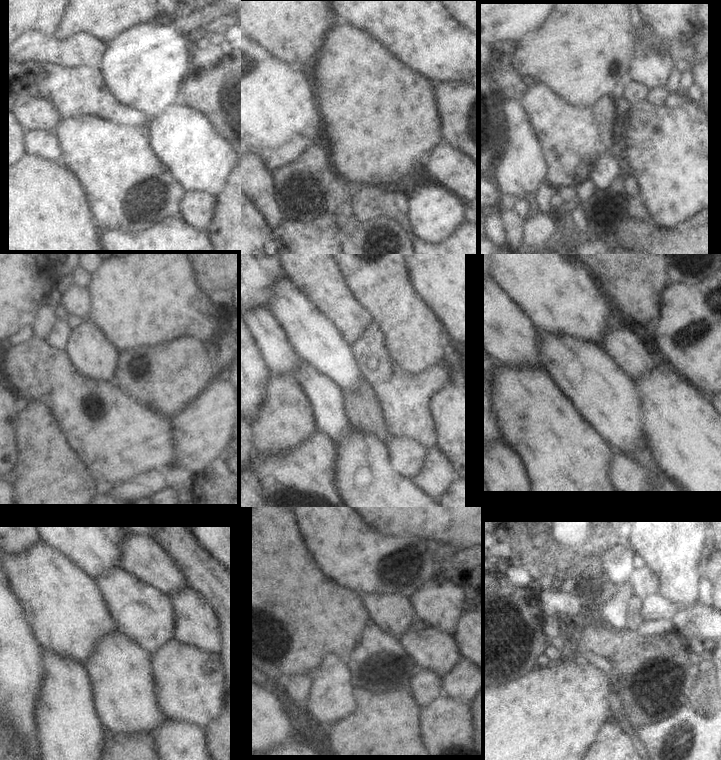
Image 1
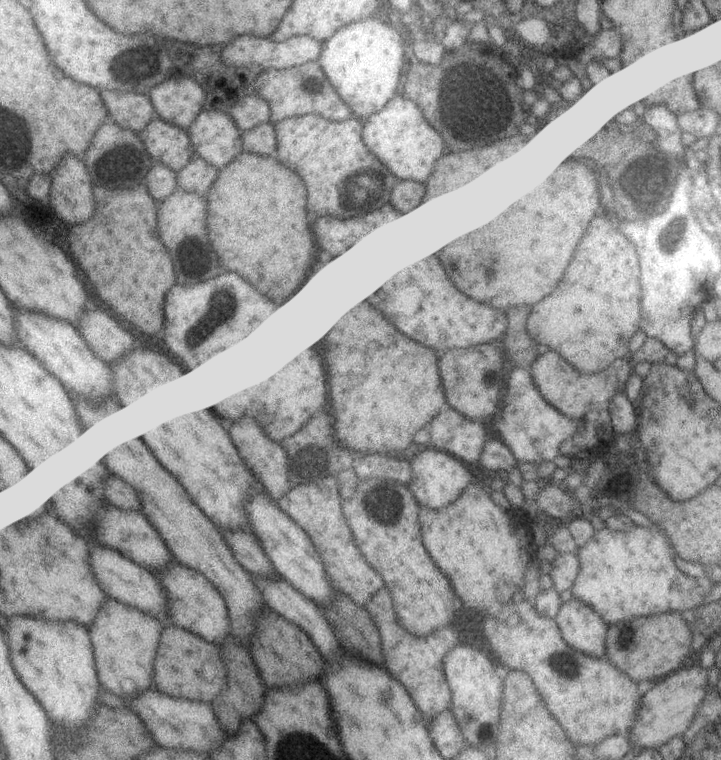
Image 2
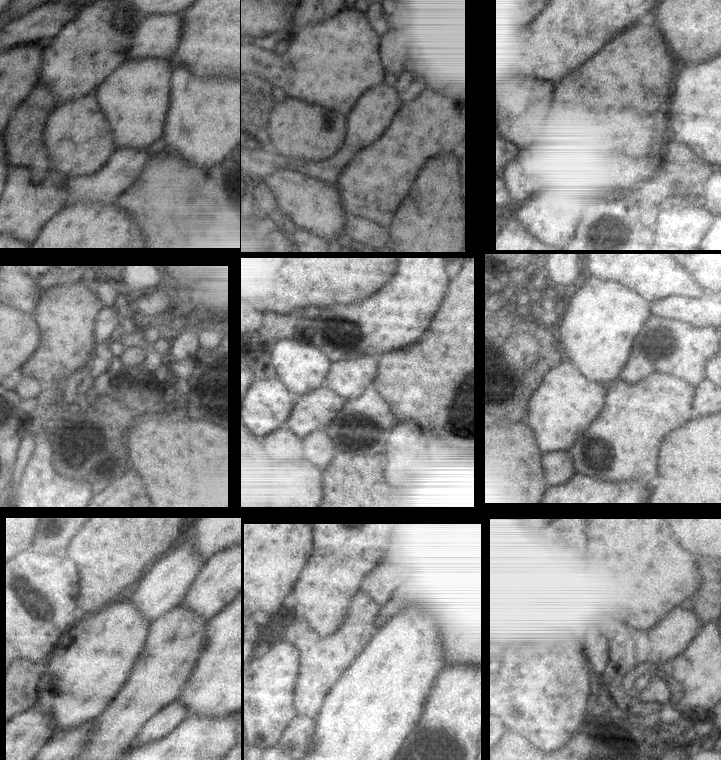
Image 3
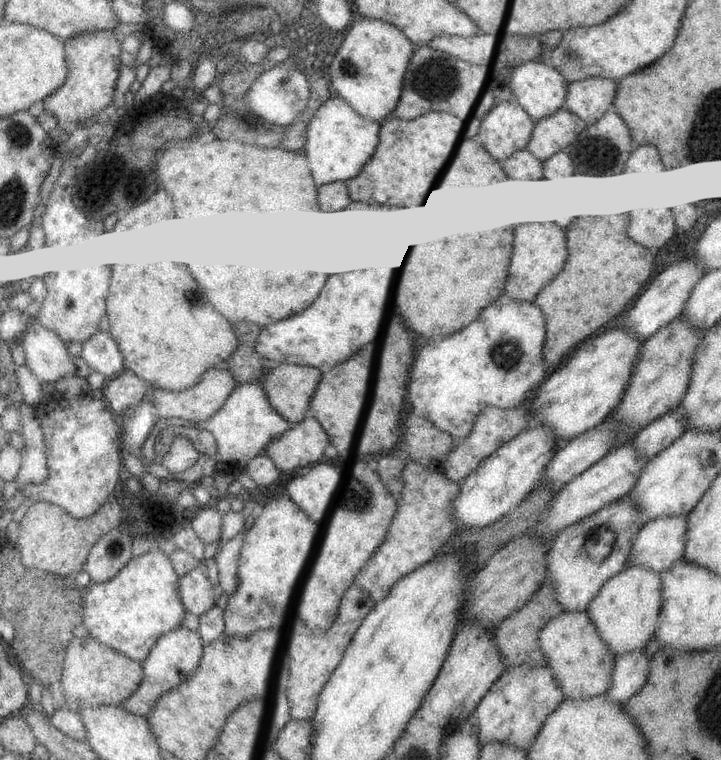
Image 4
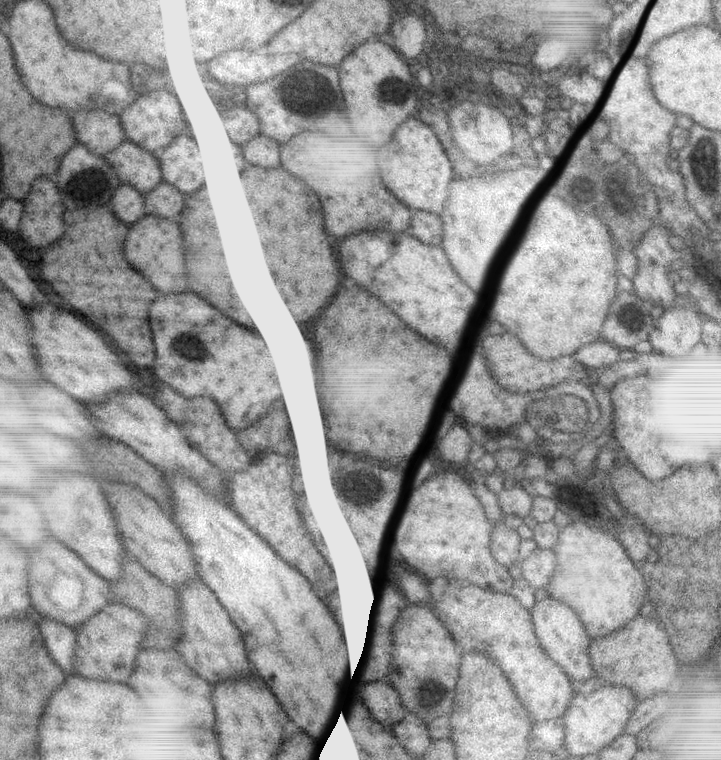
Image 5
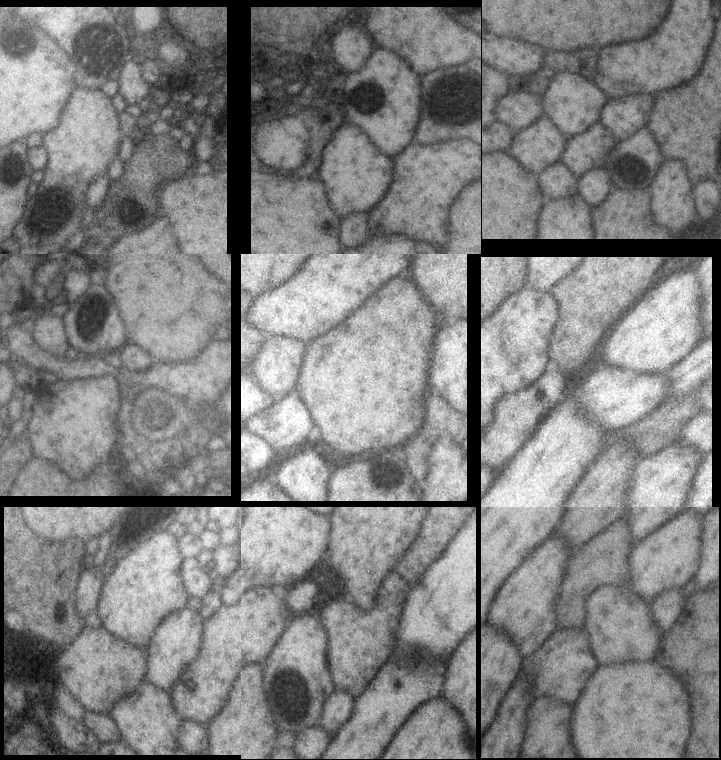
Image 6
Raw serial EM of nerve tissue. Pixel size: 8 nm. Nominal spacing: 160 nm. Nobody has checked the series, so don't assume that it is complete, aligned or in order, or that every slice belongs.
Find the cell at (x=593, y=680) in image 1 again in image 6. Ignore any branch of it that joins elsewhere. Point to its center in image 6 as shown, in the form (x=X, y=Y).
(x=274, y=240)

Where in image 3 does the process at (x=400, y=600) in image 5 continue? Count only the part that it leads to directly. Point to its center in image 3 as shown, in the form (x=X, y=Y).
(x=322, y=660)

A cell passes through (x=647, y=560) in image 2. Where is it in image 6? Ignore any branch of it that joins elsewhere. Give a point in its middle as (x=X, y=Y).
(x=147, y=585)

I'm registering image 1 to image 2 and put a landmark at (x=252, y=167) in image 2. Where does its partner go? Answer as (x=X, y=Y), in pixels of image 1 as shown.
(x=26, y=172)

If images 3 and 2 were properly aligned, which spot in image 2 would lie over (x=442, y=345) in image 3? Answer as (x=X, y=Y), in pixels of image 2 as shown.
(x=26, y=82)

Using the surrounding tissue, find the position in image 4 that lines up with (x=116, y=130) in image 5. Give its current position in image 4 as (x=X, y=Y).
(x=581, y=102)

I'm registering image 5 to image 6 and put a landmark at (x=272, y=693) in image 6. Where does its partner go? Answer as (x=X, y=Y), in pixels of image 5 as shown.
(x=440, y=682)

